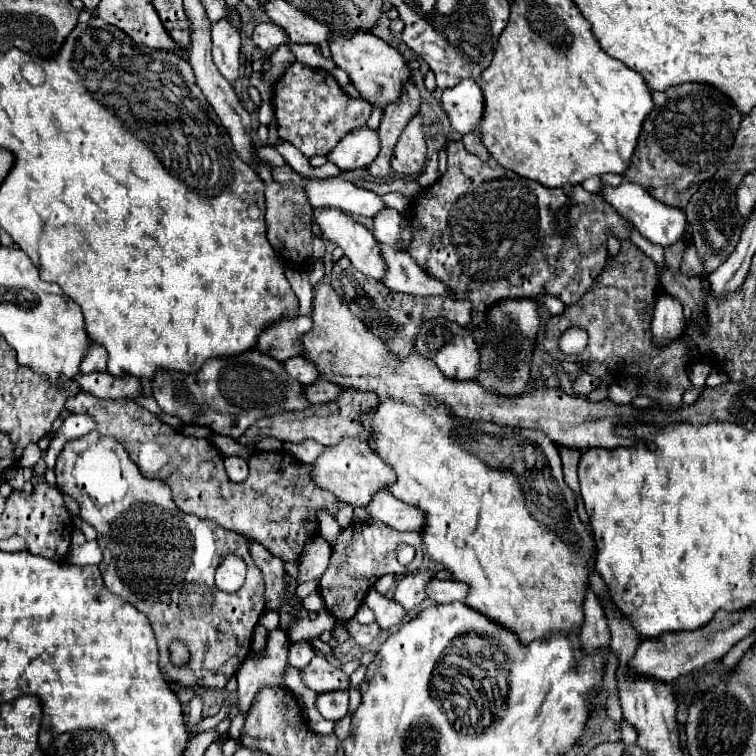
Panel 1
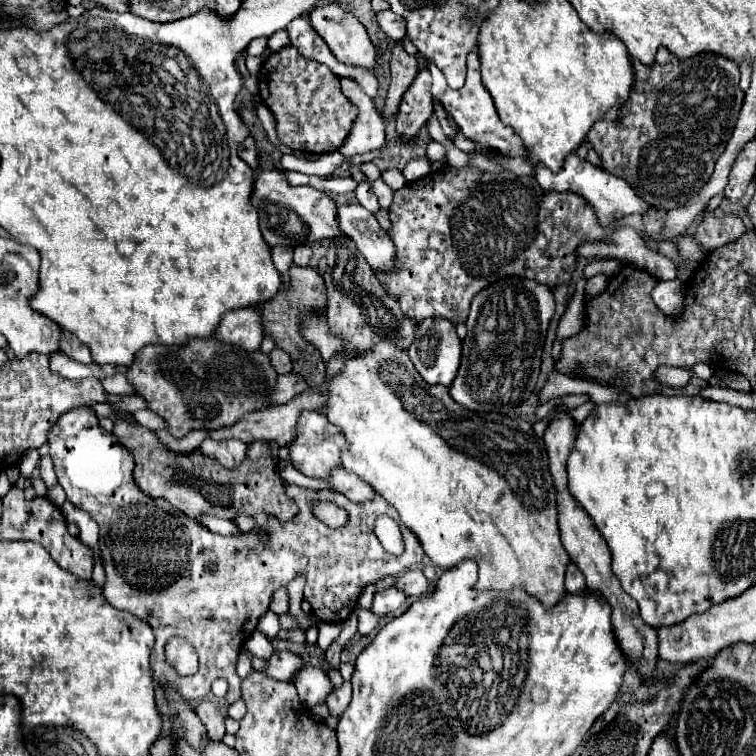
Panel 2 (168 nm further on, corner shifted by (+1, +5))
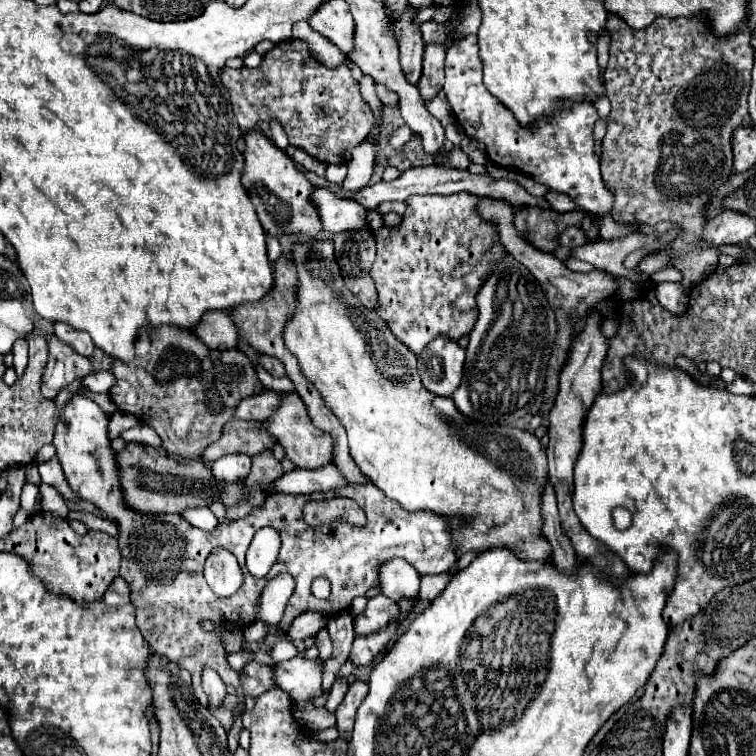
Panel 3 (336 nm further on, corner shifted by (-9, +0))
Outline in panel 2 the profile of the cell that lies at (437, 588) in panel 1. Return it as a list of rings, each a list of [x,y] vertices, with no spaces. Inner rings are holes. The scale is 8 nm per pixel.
[[[408,570],[396,578],[394,588],[402,590],[408,598],[420,598],[428,590],[428,580],[424,578],[422,570]]]

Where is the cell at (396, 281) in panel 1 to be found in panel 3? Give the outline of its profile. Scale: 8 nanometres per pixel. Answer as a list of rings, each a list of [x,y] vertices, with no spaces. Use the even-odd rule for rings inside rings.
[[[316,187],[314,203],[318,203],[318,211],[322,215],[322,225],[328,233],[370,231],[368,209],[358,205],[356,201],[342,199],[326,189]]]

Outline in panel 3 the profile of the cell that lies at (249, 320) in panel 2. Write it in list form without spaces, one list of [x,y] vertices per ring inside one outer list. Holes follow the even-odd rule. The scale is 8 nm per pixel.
[[[210,311],[210,315],[202,319],[202,323],[194,329],[194,333],[210,349],[226,351],[226,349],[236,349],[240,343],[240,331],[226,311]]]

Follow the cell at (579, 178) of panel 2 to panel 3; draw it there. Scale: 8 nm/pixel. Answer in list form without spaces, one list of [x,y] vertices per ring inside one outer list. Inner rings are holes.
[[[466,35],[466,37],[454,41],[454,47],[450,47],[446,53],[444,69],[446,69],[444,95],[446,95],[448,103],[452,105],[460,127],[464,129],[464,133],[468,137],[486,145],[486,153],[492,163],[502,165],[502,167],[514,167],[514,169],[530,175],[534,181],[544,183],[552,191],[566,193],[580,209],[584,209],[596,217],[604,217],[604,215],[612,213],[614,191],[604,183],[604,179],[600,175],[600,163],[594,155],[592,129],[598,119],[598,113],[594,107],[590,107],[590,103],[584,103],[584,105],[580,103],[578,107],[566,107],[566,111],[562,111],[562,115],[554,115],[554,119],[542,119],[542,123],[534,123],[534,127],[530,131],[530,129],[520,127],[520,123],[514,119],[514,115],[510,115],[510,111],[498,99],[494,99],[494,95],[490,95],[490,91],[486,91],[486,87],[482,83],[482,59],[478,55],[476,35]]]

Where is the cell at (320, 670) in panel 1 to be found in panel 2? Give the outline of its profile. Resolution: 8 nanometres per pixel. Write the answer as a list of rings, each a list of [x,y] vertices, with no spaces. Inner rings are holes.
[[[282,650],[282,652],[274,652],[268,660],[266,666],[262,668],[264,674],[270,674],[276,680],[290,680],[296,670],[302,666],[302,658],[290,650]]]

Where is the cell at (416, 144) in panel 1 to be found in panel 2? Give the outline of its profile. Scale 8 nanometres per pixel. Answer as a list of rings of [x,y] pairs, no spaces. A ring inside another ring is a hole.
[[[426,64],[418,70],[416,76],[418,78],[404,92],[400,108],[398,108],[396,128],[402,138],[414,138],[434,112],[432,92],[430,92],[432,76],[430,76],[430,70],[426,68]]]

